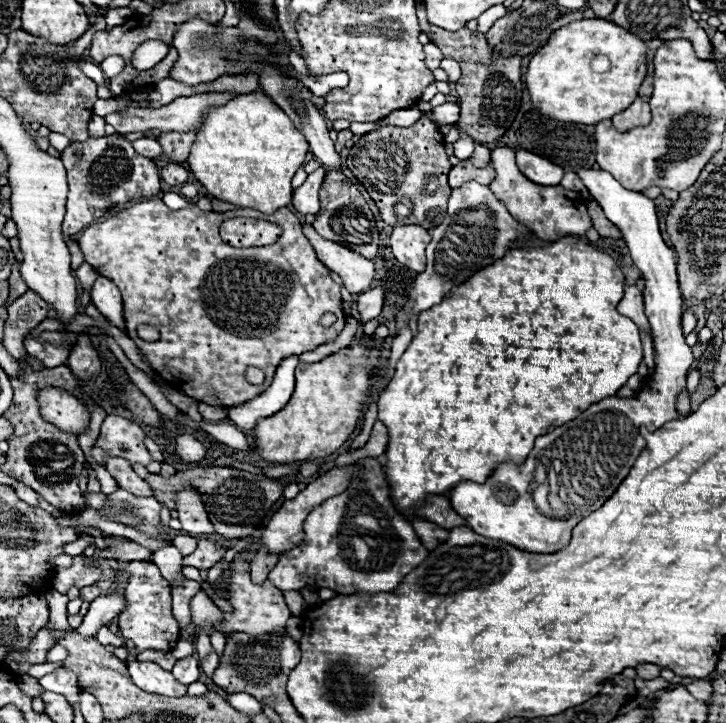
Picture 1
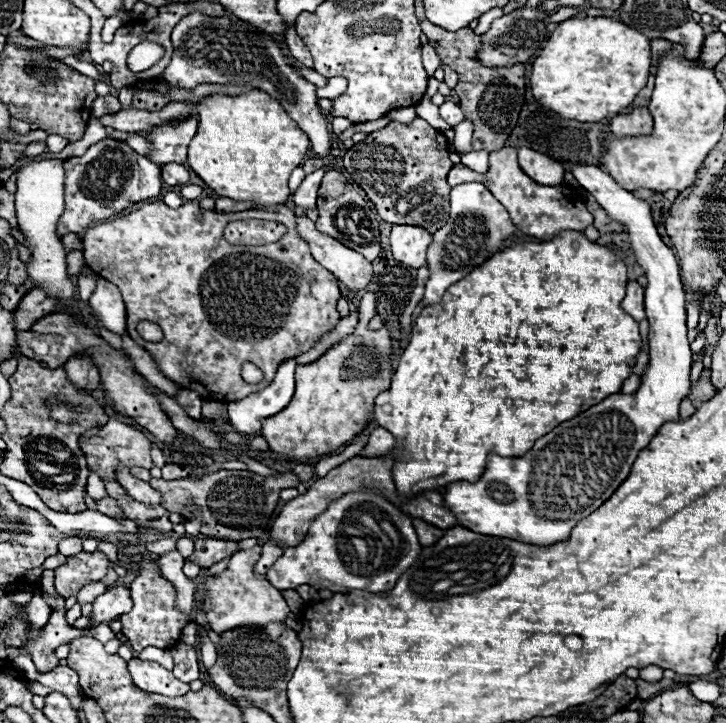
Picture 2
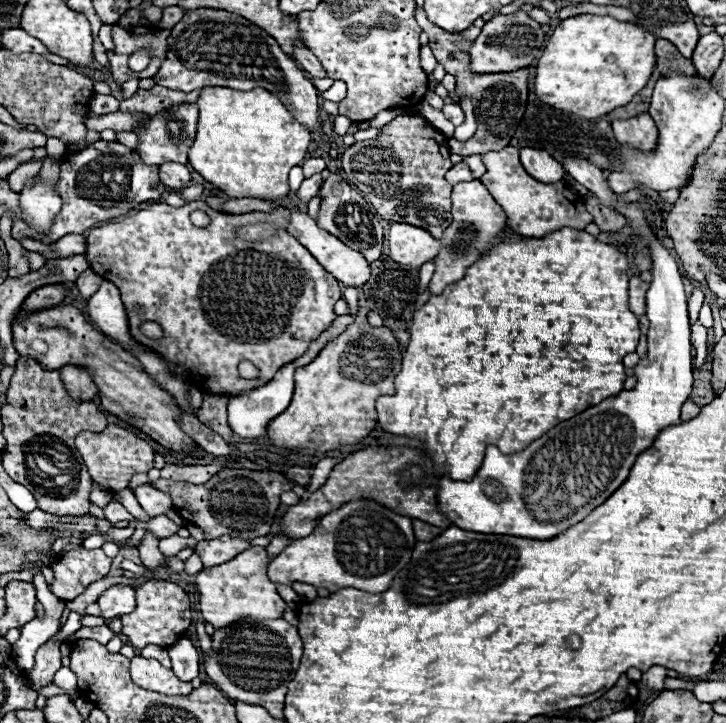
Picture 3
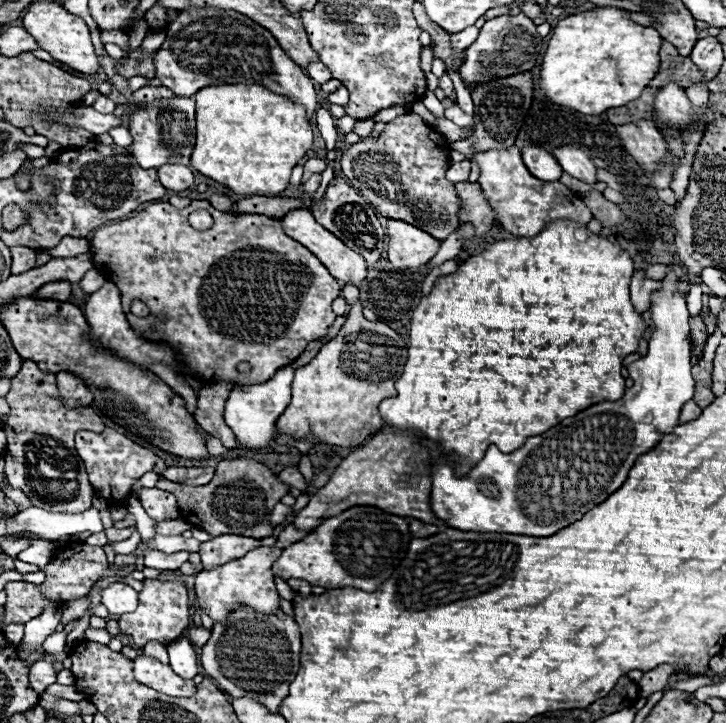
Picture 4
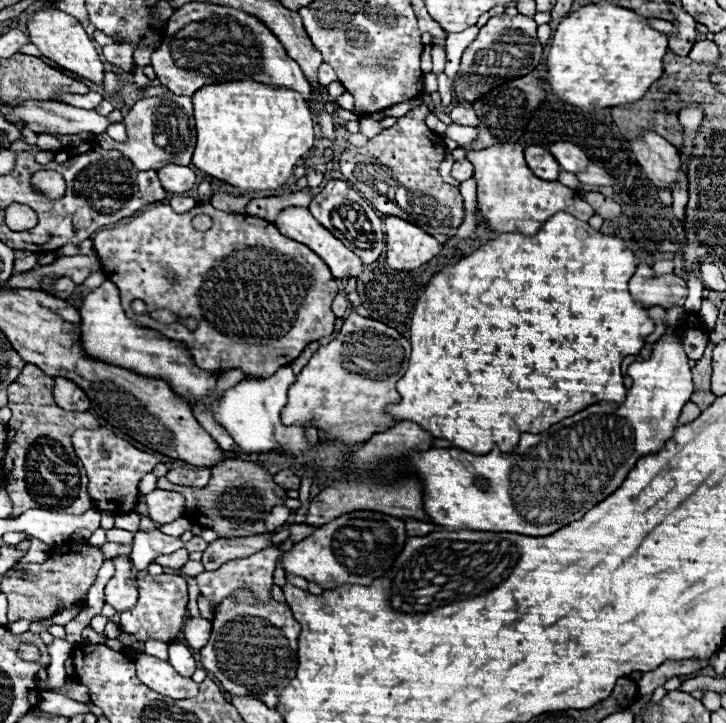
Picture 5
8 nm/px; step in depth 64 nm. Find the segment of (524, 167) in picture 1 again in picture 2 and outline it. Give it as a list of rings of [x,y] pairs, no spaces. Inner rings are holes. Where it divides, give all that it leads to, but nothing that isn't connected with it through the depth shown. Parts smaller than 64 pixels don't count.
[[[518,148],[518,164],[534,182],[544,186],[556,186],[564,178],[564,168],[558,162],[530,148]]]

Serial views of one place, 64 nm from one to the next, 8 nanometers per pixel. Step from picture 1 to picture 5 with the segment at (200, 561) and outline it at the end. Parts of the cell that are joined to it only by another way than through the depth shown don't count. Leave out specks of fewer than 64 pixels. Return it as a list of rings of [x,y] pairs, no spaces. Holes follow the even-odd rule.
[[[248,536],[248,538],[218,538],[208,544],[202,552],[202,564],[206,570],[220,568],[222,562],[234,560],[234,556],[250,556],[258,550],[272,546],[270,536]]]

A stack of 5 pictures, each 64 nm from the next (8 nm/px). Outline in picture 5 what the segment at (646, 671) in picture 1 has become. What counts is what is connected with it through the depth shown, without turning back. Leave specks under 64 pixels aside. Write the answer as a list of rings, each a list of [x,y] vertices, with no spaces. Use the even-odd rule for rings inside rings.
[[[680,660],[680,662],[664,662],[662,666],[658,666],[652,672],[644,672],[642,678],[638,680],[638,692],[642,696],[652,694],[656,688],[664,686],[666,680],[670,680],[672,676],[684,676],[684,674],[692,674],[700,668],[708,666],[708,660]]]

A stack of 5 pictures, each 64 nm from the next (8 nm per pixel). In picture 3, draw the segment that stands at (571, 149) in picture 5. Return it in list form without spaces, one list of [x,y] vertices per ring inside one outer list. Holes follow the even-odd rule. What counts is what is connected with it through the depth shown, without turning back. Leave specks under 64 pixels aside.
[[[566,158],[564,168],[574,180],[594,192],[602,204],[630,220],[636,240],[644,242],[650,250],[652,282],[646,292],[646,316],[650,320],[648,358],[634,366],[634,376],[638,378],[634,390],[624,390],[618,396],[606,398],[598,406],[564,420],[522,452],[500,454],[496,446],[488,446],[482,468],[472,482],[456,482],[446,476],[440,478],[438,508],[462,530],[534,540],[550,540],[558,536],[584,520],[588,512],[618,490],[628,478],[634,458],[652,446],[664,426],[680,422],[680,406],[692,392],[690,322],[686,292],[674,256],[654,236],[642,206],[638,202],[620,200],[600,168],[578,158]],[[494,480],[502,484],[504,492],[494,492]]]

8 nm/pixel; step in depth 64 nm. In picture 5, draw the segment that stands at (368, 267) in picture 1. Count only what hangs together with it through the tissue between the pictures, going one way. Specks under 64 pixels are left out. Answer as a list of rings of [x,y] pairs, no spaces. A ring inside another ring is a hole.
[[[286,208],[280,212],[280,216],[274,220],[274,224],[278,226],[278,230],[284,236],[288,236],[300,244],[306,244],[312,252],[316,252],[328,264],[334,278],[340,278],[340,280],[342,278],[358,278],[362,274],[362,270],[364,270],[362,260],[354,252],[350,252],[338,238],[334,238],[330,232],[326,232],[326,228],[322,228],[322,224],[318,224],[314,220],[314,216],[310,214],[308,208]]]

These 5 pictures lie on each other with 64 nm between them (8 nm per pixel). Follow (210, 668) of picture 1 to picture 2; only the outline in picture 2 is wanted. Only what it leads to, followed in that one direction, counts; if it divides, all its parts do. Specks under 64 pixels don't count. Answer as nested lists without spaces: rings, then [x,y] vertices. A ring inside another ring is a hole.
[[[201,628],[199,633],[200,636],[200,651],[201,651],[201,661],[203,662],[206,669],[211,668],[217,660],[217,650],[216,646],[212,643],[207,635],[206,630]]]

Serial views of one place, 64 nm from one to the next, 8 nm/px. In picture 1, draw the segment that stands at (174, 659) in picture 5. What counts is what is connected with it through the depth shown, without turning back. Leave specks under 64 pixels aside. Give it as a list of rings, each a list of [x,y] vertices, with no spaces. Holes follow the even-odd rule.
[[[188,656],[188,658],[176,660],[176,664],[174,664],[174,668],[172,668],[172,674],[174,674],[174,678],[176,678],[180,684],[184,684],[184,686],[196,682],[196,680],[198,680],[198,674],[200,674],[198,658],[196,658],[196,656]]]

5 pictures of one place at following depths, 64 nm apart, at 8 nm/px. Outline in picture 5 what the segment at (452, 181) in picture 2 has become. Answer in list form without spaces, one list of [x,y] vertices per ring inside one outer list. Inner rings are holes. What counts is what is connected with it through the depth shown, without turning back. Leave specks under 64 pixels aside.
[[[464,158],[464,160],[454,162],[450,176],[452,176],[454,180],[458,180],[458,182],[464,182],[464,180],[468,180],[468,178],[472,176],[472,172],[474,172],[474,170],[472,170],[472,164]]]

